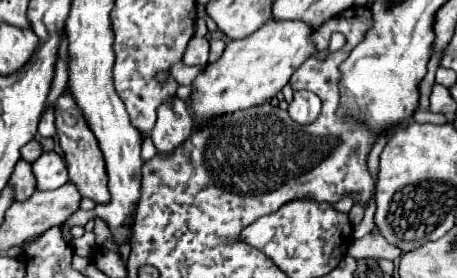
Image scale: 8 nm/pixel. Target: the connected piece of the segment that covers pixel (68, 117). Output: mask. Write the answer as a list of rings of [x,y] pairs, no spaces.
[[[61,95],[57,99],[57,137],[61,143],[61,149],[65,153],[67,169],[69,169],[69,181],[79,189],[79,193],[95,203],[107,203],[111,201],[109,189],[107,189],[107,171],[105,171],[105,161],[101,155],[101,149],[97,145],[95,135],[87,127],[79,107],[75,101],[71,101],[71,95]]]

